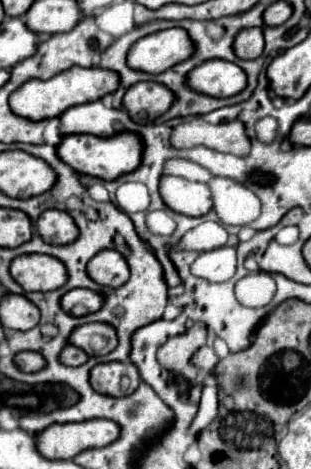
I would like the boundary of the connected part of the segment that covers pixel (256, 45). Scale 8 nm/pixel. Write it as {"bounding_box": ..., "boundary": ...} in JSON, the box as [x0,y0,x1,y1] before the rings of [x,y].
{"bounding_box":[233,27,265,59],"boundary":[[[263,27],[243,29],[243,31],[237,35],[235,43],[233,43],[233,49],[235,49],[235,53],[237,53],[241,59],[257,59],[257,57],[261,57],[263,47],[265,47]]]}

